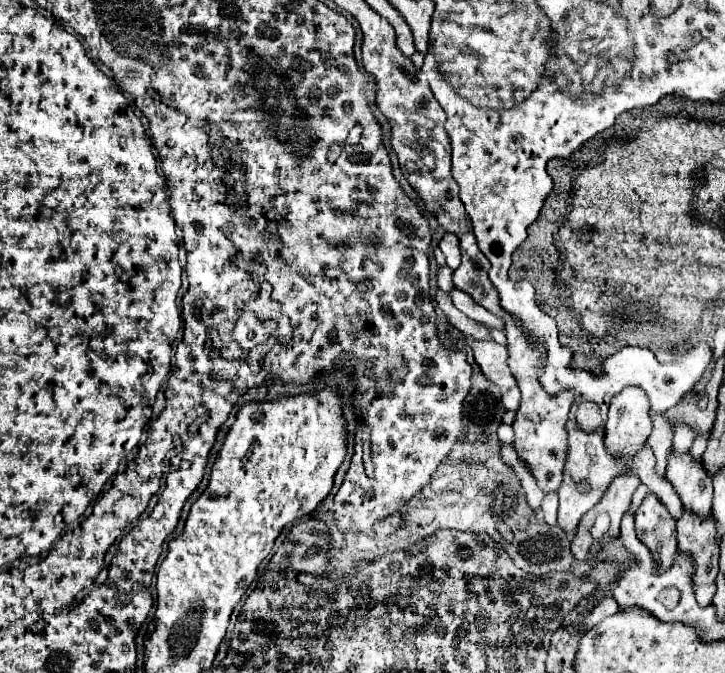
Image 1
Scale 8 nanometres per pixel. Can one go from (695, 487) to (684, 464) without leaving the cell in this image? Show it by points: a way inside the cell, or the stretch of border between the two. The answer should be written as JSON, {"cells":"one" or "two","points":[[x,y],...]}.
{"cells":"one","points":[[691,476]]}

